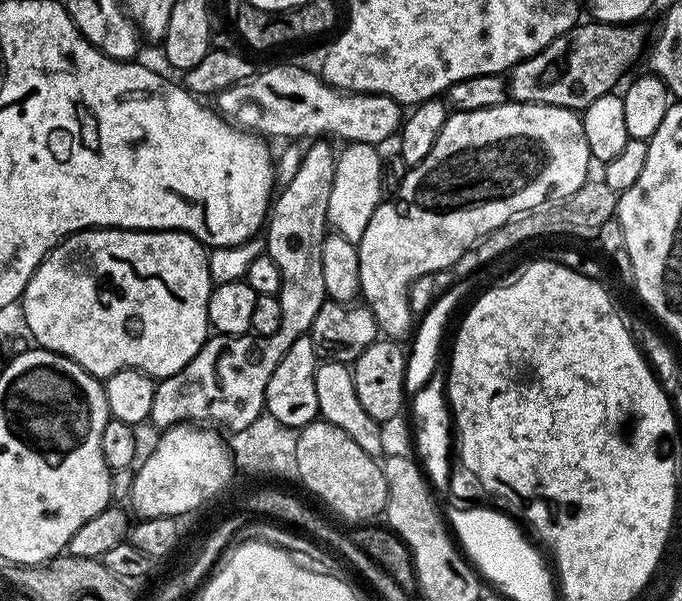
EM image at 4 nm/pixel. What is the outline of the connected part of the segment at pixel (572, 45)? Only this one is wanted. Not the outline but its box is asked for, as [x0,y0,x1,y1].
[506,20,648,112]

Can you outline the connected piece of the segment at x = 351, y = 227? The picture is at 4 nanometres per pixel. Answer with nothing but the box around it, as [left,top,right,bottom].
[327,143,384,244]

